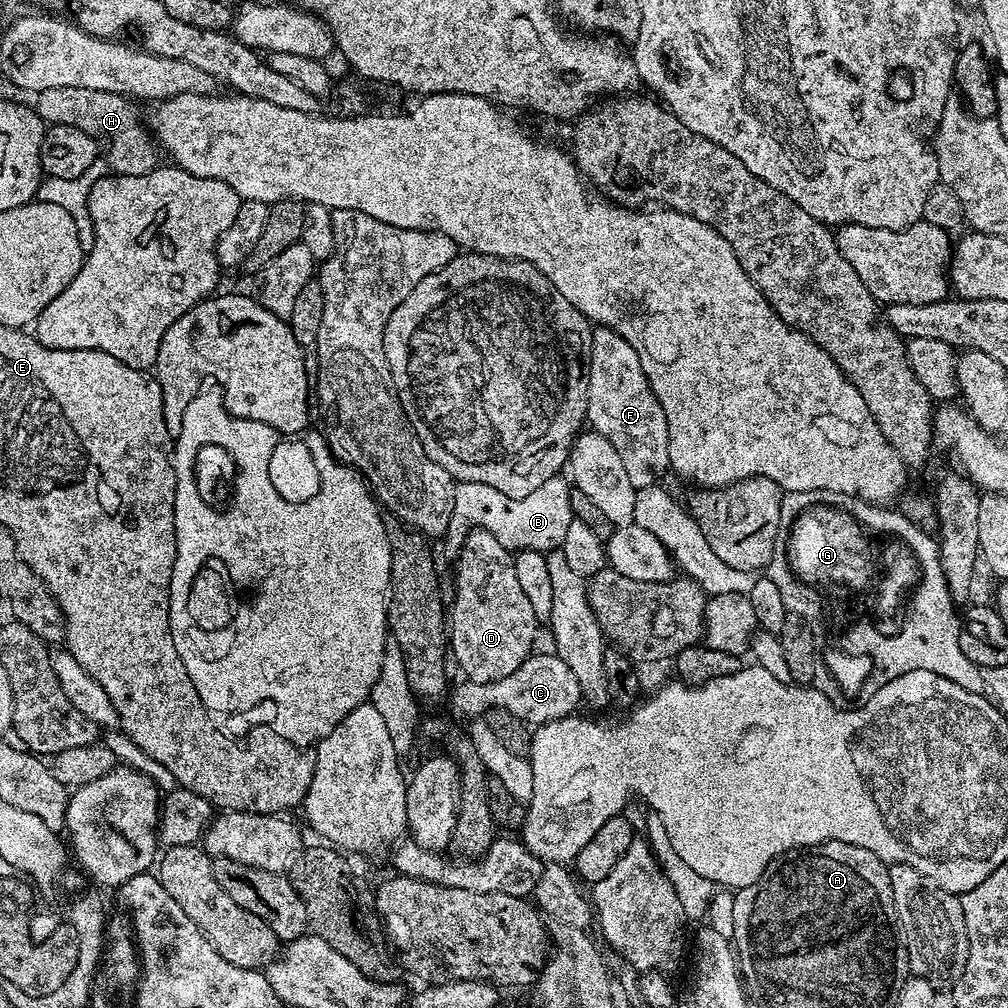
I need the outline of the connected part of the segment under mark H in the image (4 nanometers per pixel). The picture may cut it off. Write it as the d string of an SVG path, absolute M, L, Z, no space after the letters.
M50 86L50 90L35 93L34 100L35 110L45 125L78 126L82 134L90 134L105 165L117 176L153 172L161 163L161 153L149 125L140 121L132 105L135 103L127 96L106 90L86 90L86 86Z

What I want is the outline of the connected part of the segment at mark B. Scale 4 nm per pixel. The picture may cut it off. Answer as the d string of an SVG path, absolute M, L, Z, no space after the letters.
M563 475L542 482L542 486L534 490L534 494L526 494L526 498L521 500L511 500L506 494L489 488L483 493L485 496L472 501L472 495L478 492L477 485L474 484L461 483L458 492L454 513L458 524L461 524L464 530L476 529L489 532L509 550L529 548L547 554L559 549L566 538L566 526L570 526L574 518L570 506L570 484Z

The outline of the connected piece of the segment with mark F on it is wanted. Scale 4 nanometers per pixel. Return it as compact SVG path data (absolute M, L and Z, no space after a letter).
M603 326L595 327L586 371L588 378L585 378L584 385L589 427L602 434L614 446L631 484L637 490L655 485L671 467L669 424L662 404L650 388L638 352L616 331Z

